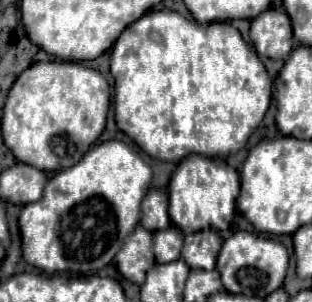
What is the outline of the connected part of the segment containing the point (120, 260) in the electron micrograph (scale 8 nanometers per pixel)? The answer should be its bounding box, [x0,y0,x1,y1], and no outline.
[115,225,155,285]

